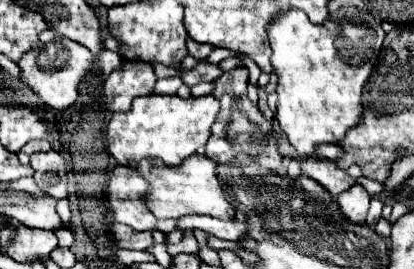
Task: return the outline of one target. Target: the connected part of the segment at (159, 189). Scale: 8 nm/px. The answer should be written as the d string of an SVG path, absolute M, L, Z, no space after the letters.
M193 153L179 167L163 167L163 163L143 161L133 167L151 183L147 205L157 219L181 219L185 215L209 215L223 221L235 221L235 207L227 199L227 183L217 175L217 163L207 155Z

